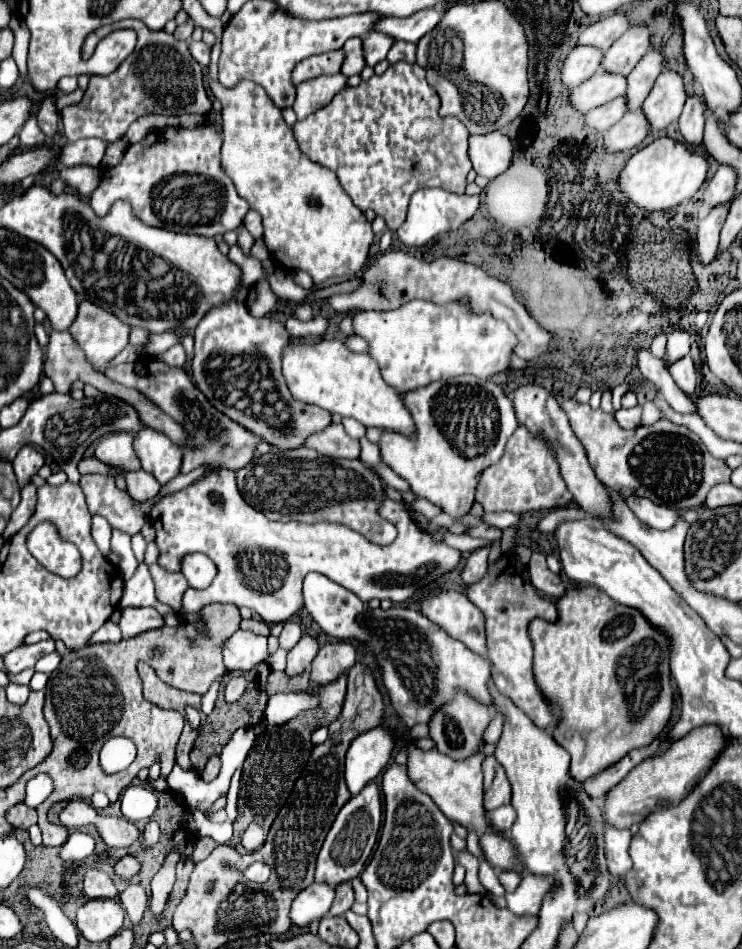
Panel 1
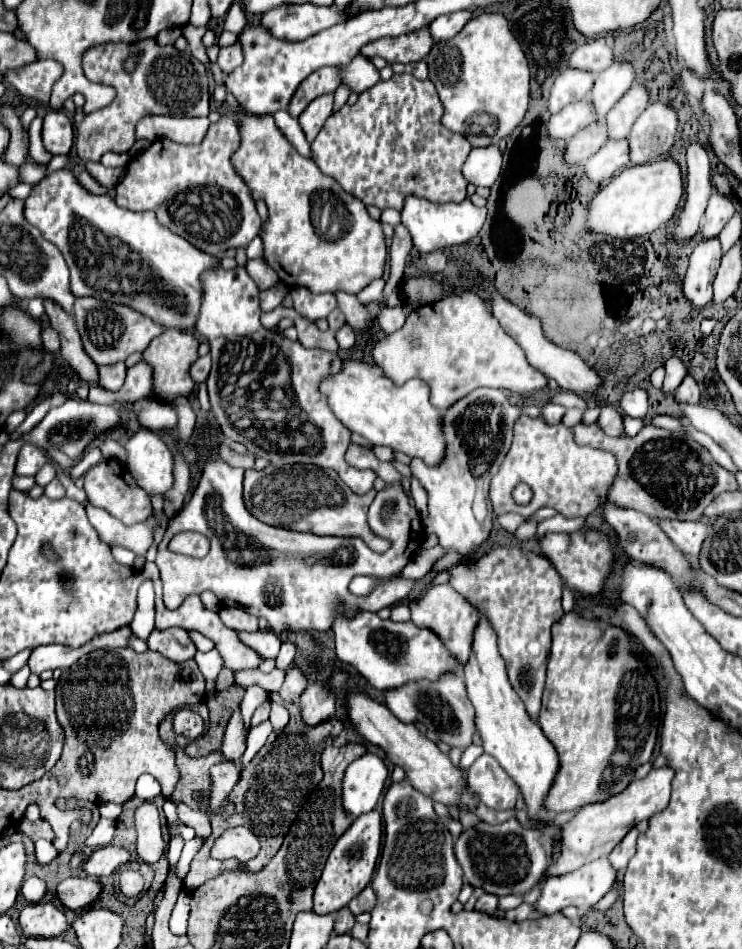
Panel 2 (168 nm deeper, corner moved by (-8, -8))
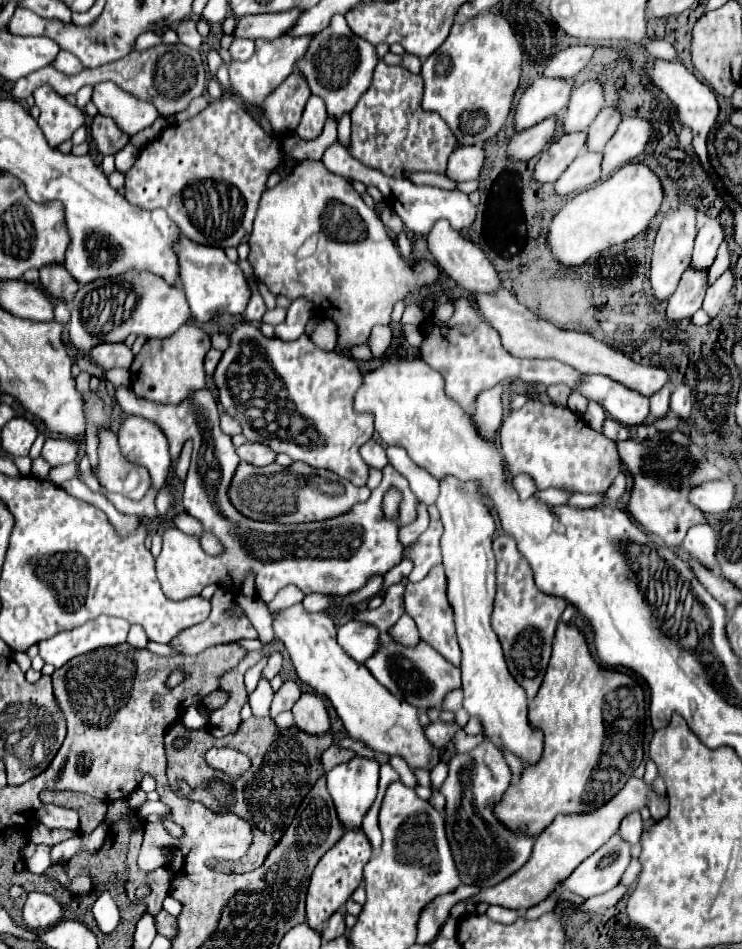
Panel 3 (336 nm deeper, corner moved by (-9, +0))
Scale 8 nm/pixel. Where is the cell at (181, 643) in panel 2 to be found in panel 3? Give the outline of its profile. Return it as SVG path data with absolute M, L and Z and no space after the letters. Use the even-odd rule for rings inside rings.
M217 590L211 600L217 600L217 606L213 606L213 612L209 614L209 618L201 624L181 630L171 640L169 646L177 654L193 656L203 652L209 646L229 644L229 642L235 642L237 638L257 638L257 630L247 618L235 620L225 616L225 610L231 606L231 600L233 600L233 594L229 590Z

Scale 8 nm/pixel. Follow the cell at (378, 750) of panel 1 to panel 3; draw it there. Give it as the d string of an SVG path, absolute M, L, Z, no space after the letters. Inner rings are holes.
M355 756L349 762L335 766L327 774L327 788L329 788L329 794L333 798L337 816L345 824L345 828L361 826L365 812L371 808L371 804L377 796L377 784L379 784L379 762L363 758L363 756Z

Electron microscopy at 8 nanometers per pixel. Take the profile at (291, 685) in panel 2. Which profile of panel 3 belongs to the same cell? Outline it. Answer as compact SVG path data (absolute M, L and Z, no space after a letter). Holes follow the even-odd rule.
M285 680L283 686L275 692L275 698L271 704L271 718L275 718L283 710L291 710L293 704L299 700L299 696L301 696L299 684L293 680Z

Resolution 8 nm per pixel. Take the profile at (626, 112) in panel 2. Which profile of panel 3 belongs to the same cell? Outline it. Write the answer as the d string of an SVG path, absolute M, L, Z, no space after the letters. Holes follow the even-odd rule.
M605 106L595 122L589 126L589 140L587 150L603 150L603 146L611 140L611 134L615 134L615 128L621 122L621 114L617 106Z

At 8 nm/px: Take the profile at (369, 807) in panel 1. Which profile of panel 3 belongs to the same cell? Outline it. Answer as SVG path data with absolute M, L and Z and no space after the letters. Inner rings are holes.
M351 828L319 860L319 864L313 870L309 888L307 888L307 922L311 928L321 928L321 924L351 898L351 894L363 880L363 868L371 860L371 854L373 850L371 850L371 844L363 828Z

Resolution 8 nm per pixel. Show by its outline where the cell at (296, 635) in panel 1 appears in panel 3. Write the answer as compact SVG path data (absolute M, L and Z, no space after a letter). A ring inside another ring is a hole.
M273 652L271 658L269 658L269 662L267 662L267 666L265 666L265 670L263 670L263 676L265 676L267 680L271 680L273 676L277 676L279 670L281 670L281 662L283 662L281 652Z

